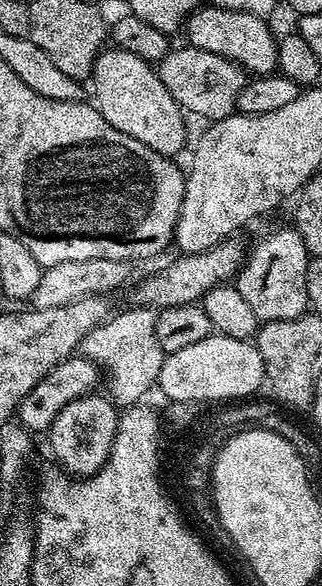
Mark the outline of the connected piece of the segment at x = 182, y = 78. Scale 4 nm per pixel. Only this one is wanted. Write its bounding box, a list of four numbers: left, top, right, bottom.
[156,46,248,122]

